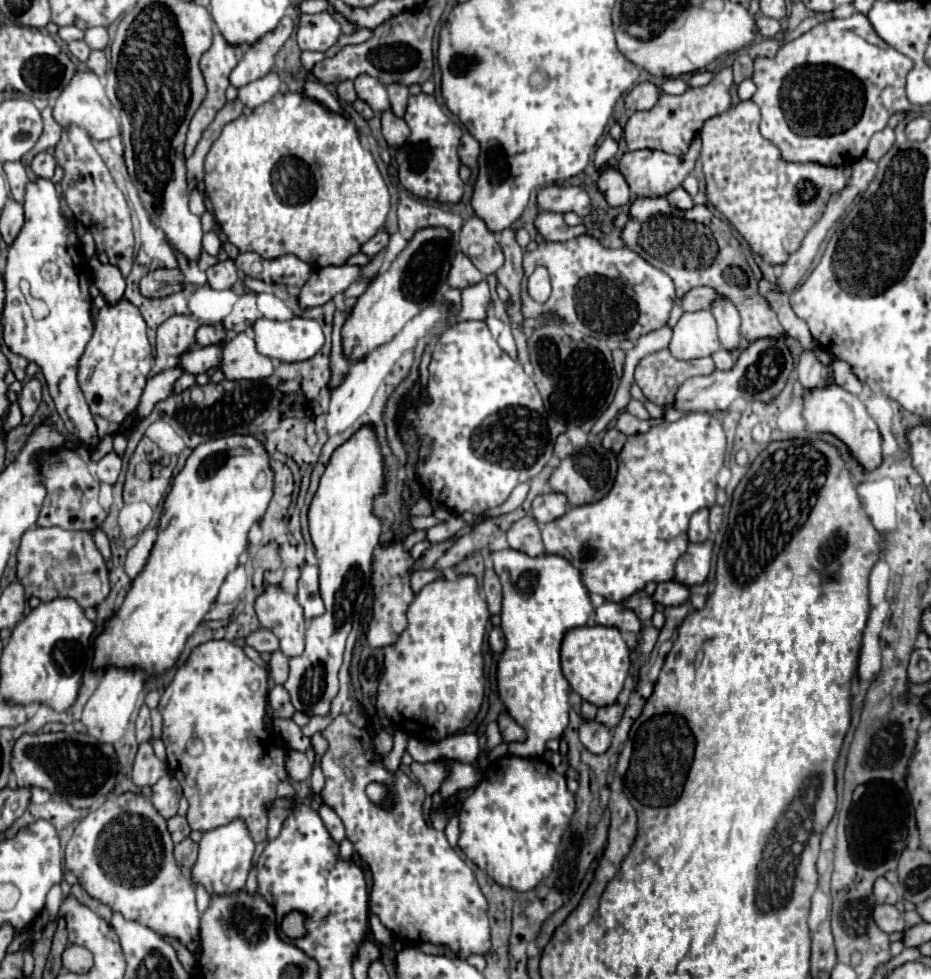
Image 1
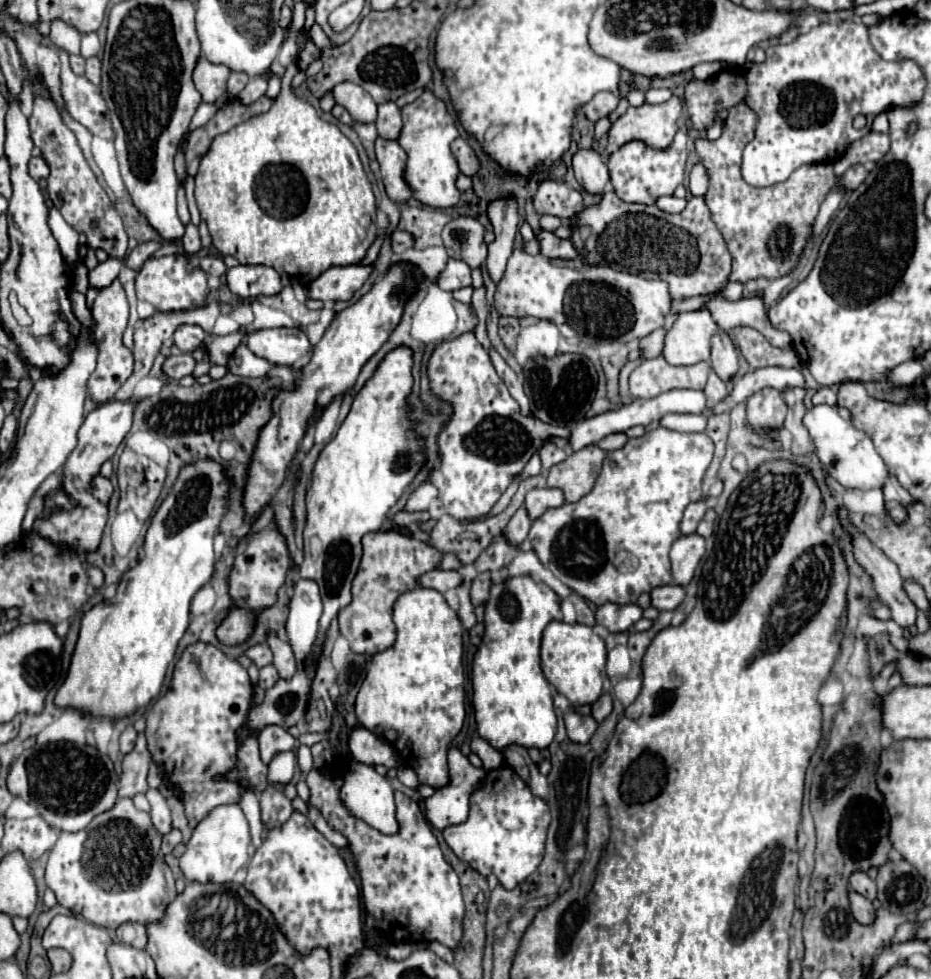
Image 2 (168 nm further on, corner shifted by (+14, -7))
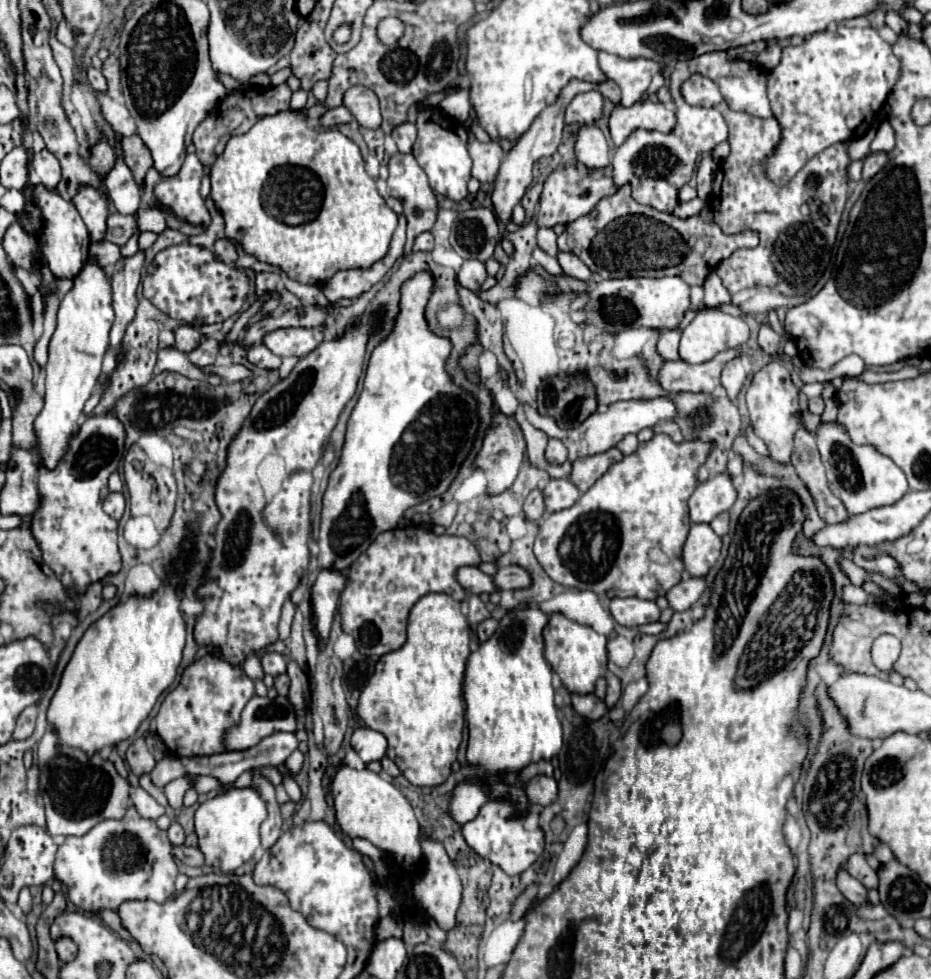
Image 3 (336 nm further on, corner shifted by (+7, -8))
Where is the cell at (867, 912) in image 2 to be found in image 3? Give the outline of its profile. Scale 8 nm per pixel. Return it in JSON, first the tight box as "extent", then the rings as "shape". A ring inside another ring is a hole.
{"extent":[836,868,868,904],"shape":[[[840,868],[840,872],[836,874],[836,884],[838,884],[840,892],[842,892],[852,904],[864,904],[864,902],[868,900],[866,888],[864,888],[854,876],[850,876],[844,868]]]}

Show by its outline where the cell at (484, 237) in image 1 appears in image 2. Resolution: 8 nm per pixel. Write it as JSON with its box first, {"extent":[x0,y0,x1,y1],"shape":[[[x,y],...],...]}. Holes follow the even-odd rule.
{"extent":[443,217,487,269],"shape":[[[457,217],[443,227],[443,243],[449,257],[465,261],[471,269],[483,267],[487,259],[483,235],[483,225],[473,217]]]}

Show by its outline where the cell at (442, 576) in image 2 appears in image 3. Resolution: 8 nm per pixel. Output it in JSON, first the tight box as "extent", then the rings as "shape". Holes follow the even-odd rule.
{"extent":[456,566,498,594],"shape":[[[464,566],[456,572],[456,578],[458,582],[464,586],[466,592],[472,592],[472,594],[482,594],[482,592],[498,592],[496,584],[494,584],[494,578],[484,574],[480,568],[476,566]]]}

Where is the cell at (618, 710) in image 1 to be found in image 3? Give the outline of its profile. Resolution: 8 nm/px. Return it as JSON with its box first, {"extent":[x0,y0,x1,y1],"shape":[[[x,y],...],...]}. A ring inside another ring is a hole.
{"extent":[606,674,622,708],"shape":[[[608,674],[606,676],[606,680],[608,680],[608,692],[606,692],[606,706],[608,708],[612,708],[618,700],[620,700],[620,694],[622,694],[622,684],[620,684],[620,678],[618,676],[614,676],[614,674]]]}

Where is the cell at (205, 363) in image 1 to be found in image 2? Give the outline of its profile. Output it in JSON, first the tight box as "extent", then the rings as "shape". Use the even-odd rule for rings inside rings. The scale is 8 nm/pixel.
{"extent":[201,331,243,365],"shape":[[[241,331],[231,333],[231,335],[225,335],[225,337],[211,337],[211,339],[207,339],[203,343],[201,351],[207,351],[211,365],[227,365],[231,353],[241,343],[241,339],[243,339],[243,333]]]}

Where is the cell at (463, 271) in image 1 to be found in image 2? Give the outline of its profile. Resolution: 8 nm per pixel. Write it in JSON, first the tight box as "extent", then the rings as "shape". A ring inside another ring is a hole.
{"extent":[437,259,471,291],"shape":[[[449,259],[447,267],[437,277],[437,285],[443,291],[455,291],[461,287],[469,287],[471,285],[471,269],[459,259]]]}

